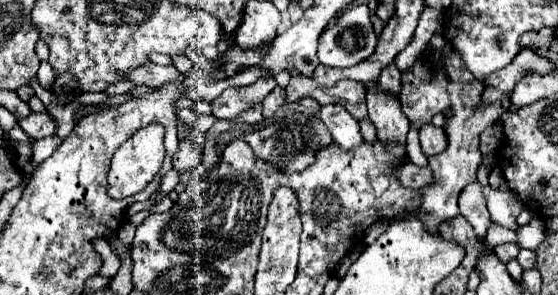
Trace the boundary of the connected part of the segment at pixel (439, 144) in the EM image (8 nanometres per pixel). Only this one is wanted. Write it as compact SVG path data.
M425 124L419 130L421 148L427 156L433 156L437 152L443 152L447 148L447 132L445 128L435 128L433 124Z

